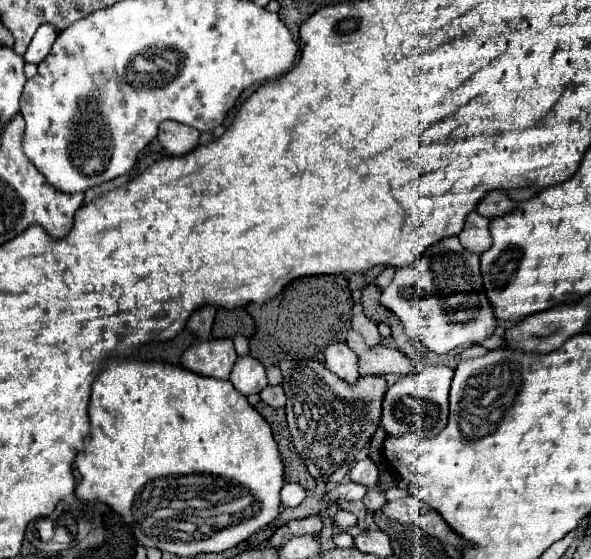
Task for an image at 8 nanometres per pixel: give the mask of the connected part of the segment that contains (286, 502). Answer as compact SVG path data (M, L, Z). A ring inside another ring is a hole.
M285 483L281 489L281 505L283 507L297 507L305 499L305 491L297 483Z

